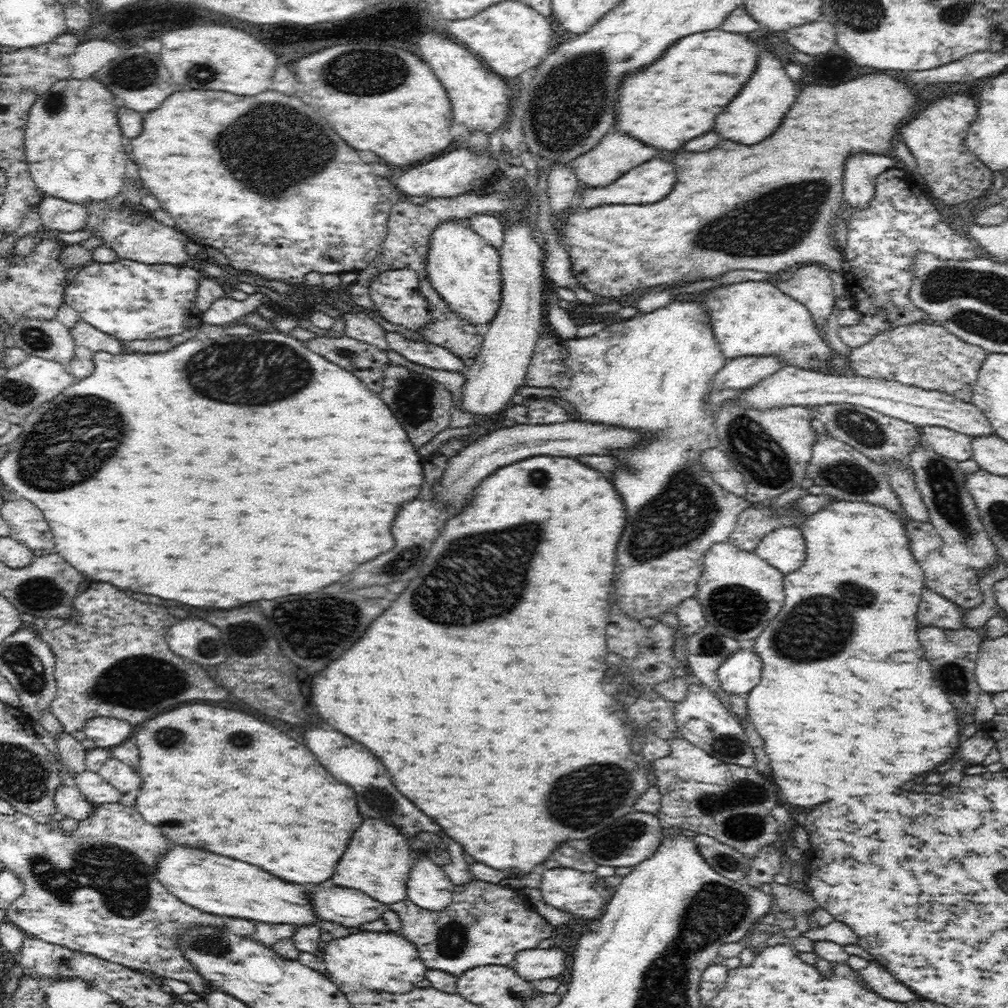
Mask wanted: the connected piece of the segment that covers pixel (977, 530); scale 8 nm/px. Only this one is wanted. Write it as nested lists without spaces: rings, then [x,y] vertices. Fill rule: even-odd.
[[[919,445],[910,452],[910,471],[912,471],[917,489],[927,506],[929,521],[939,532],[944,546],[941,553],[954,564],[966,564],[976,570],[988,572],[996,560],[996,546],[987,534],[974,502],[974,497],[966,489],[965,473],[960,469],[956,460],[951,460],[931,450],[931,447]]]

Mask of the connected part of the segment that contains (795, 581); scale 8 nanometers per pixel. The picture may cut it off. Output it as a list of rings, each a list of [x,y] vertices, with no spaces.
[[[833,499],[826,508],[809,515],[800,530],[805,539],[806,560],[804,564],[784,577],[785,603],[768,626],[755,638],[754,653],[762,661],[760,683],[748,693],[747,714],[750,723],[760,732],[766,742],[766,754],[772,760],[772,770],[776,776],[776,784],[782,790],[782,796],[796,806],[816,806],[826,800],[836,802],[856,802],[864,800],[870,792],[880,792],[884,788],[900,786],[906,780],[936,768],[938,764],[952,758],[958,750],[958,718],[954,706],[946,698],[946,694],[936,686],[932,678],[930,662],[924,656],[922,643],[916,636],[920,624],[916,624],[921,594],[925,587],[925,576],[910,549],[910,541],[905,531],[906,519],[883,506],[868,502],[850,502]]]

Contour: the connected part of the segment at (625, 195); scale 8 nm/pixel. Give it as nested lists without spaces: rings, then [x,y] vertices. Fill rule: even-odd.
[[[652,158],[636,168],[626,171],[620,178],[617,178],[608,184],[608,186],[594,186],[594,188],[586,188],[581,193],[582,210],[590,210],[603,204],[654,204],[662,198],[668,196],[668,192],[672,192],[672,186],[676,184],[676,172],[674,172],[674,164],[660,160],[660,158]]]

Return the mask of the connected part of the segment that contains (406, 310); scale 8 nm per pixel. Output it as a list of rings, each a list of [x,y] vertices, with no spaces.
[[[408,268],[386,270],[378,274],[369,286],[369,295],[380,316],[388,322],[418,332],[430,320],[427,298],[422,294],[417,272]]]

